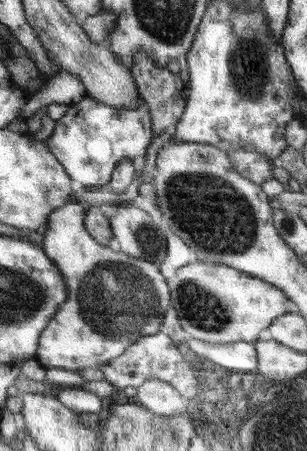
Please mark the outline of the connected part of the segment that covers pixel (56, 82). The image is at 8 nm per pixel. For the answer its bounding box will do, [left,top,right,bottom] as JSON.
[19,70,86,121]

